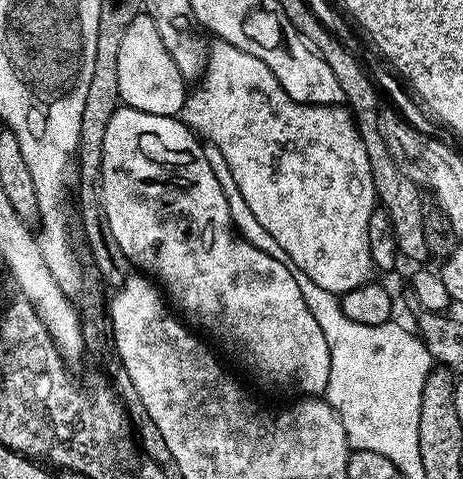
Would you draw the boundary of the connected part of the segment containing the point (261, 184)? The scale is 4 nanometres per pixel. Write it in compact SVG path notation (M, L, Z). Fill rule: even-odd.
M216 39L207 49L207 67L203 69L201 79L188 91L187 101L183 104L181 119L196 136L206 143L217 146L233 173L233 182L237 182L237 190L241 190L241 198L245 198L245 206L253 210L253 218L273 234L277 246L285 250L290 267L295 272L305 274L317 286L325 290L342 294L357 286L368 283L372 279L373 265L369 254L369 218L377 211L377 197L373 186L373 174L369 170L369 154L365 154L365 142L361 142L359 132L355 129L355 119L343 104L302 104L289 98L287 91L279 85L273 70L261 62L261 58L253 58L245 50L233 46L227 40Z

